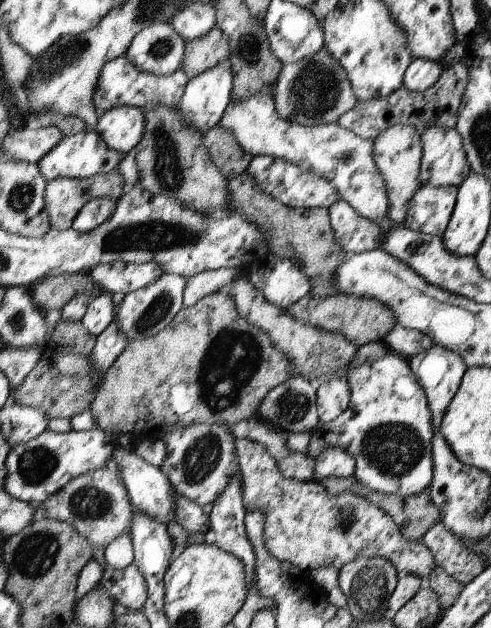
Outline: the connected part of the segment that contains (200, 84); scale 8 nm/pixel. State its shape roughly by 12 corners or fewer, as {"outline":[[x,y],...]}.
{"outline":[[232,68],[189,79],[178,108],[205,135],[232,102]]}

